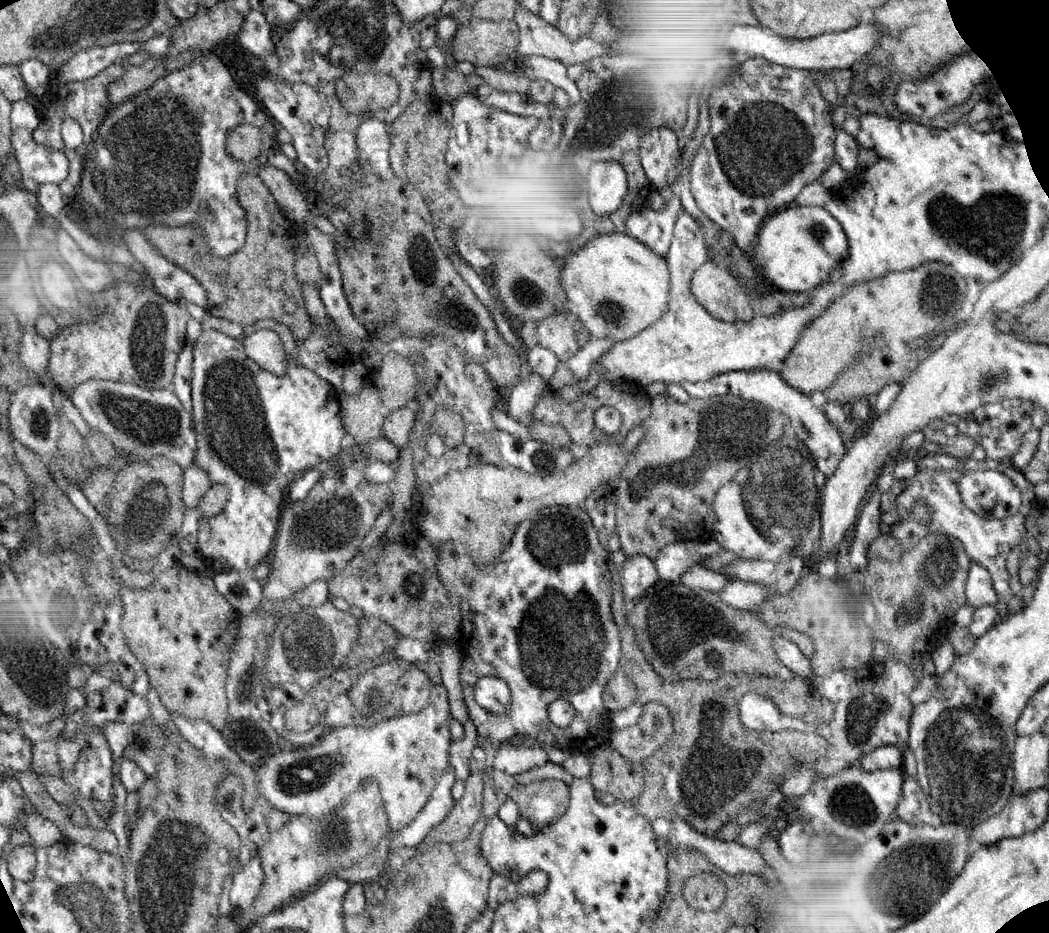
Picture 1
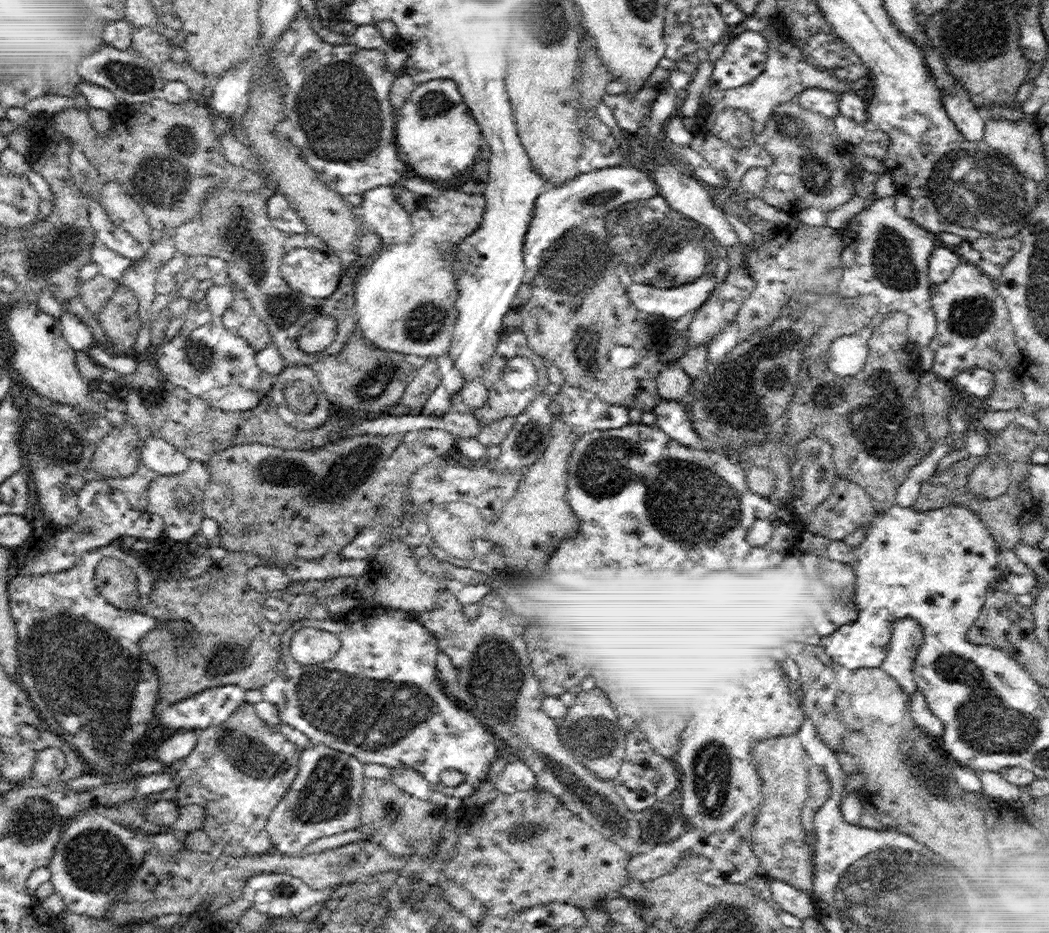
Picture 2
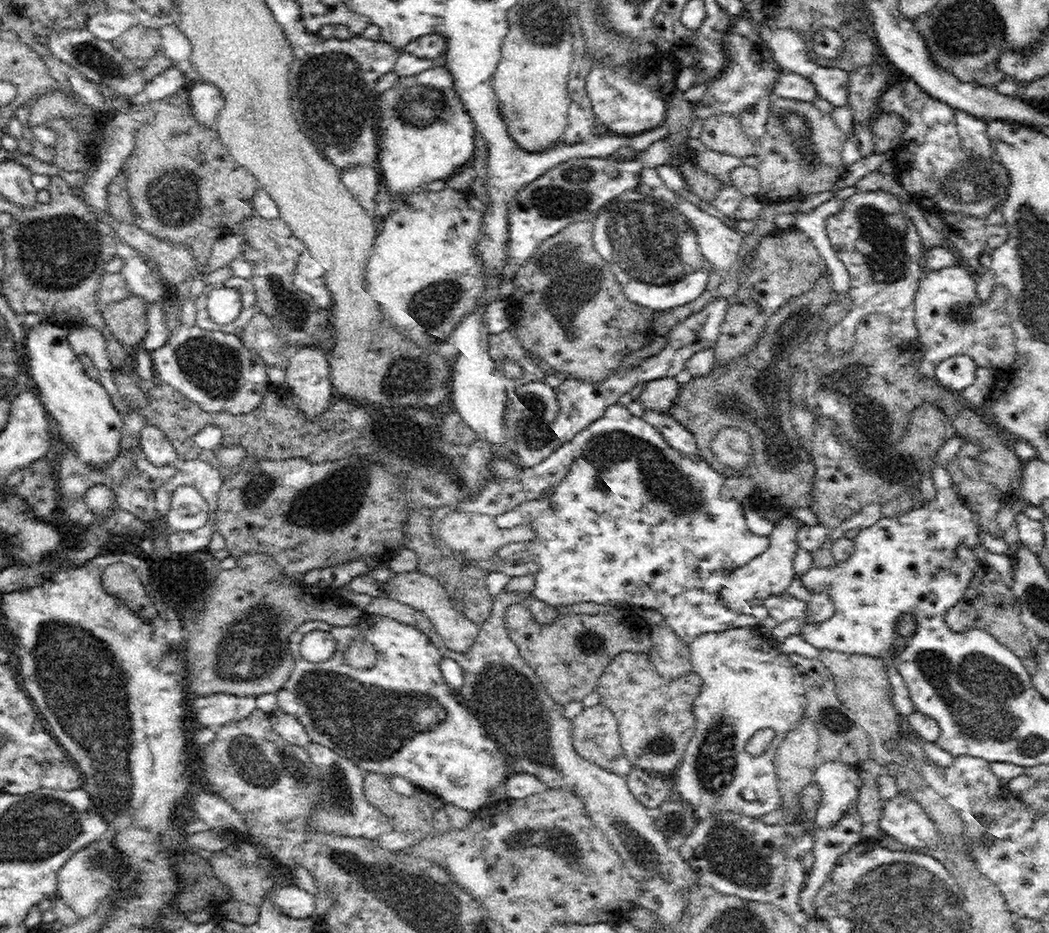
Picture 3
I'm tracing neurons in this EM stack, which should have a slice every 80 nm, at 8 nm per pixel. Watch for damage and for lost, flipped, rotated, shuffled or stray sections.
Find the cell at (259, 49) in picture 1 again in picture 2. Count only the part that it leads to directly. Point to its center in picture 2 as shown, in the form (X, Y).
(10, 530)

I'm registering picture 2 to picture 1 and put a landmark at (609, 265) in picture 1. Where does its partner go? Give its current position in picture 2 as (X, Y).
(378, 305)

